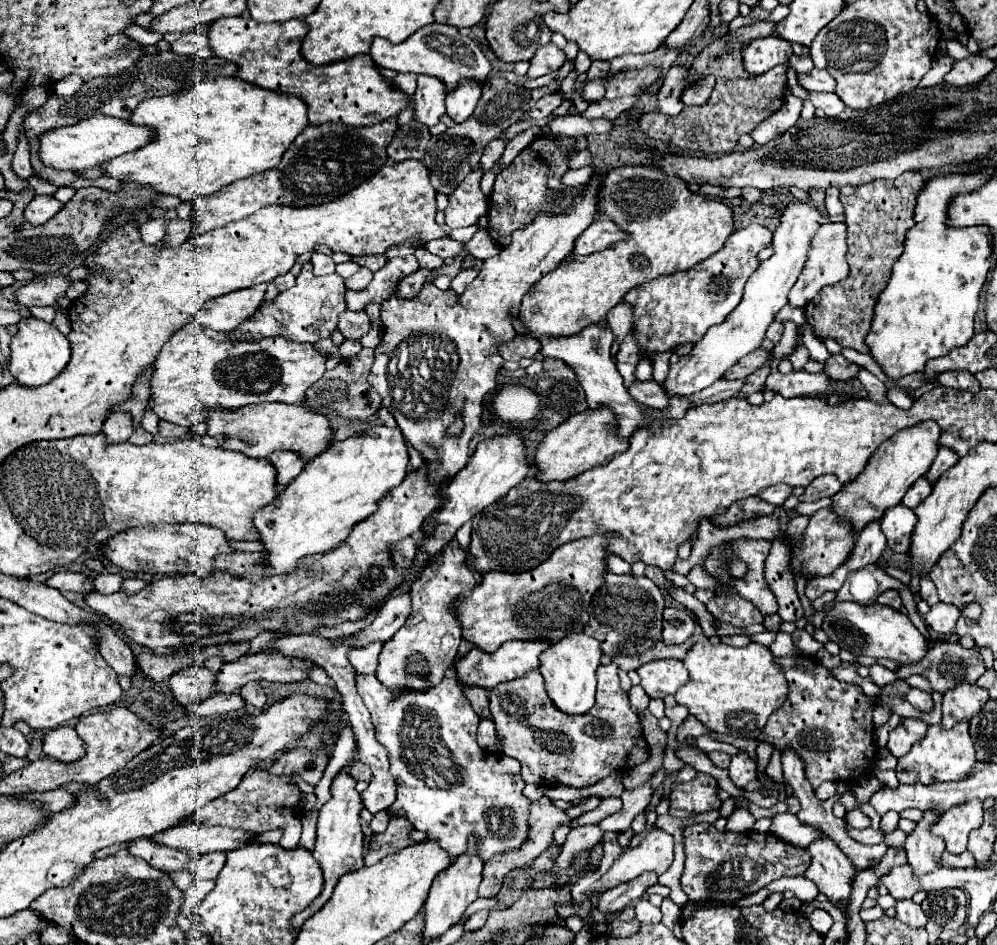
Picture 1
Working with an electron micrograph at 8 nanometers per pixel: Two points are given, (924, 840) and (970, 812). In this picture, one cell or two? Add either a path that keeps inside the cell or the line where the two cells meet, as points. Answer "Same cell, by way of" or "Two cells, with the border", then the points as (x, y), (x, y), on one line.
Two cells, with the border (943, 812), (941, 820), (939, 820), (937, 824), (934, 825), (934, 833), (939, 838), (941, 838), (941, 840), (945, 841), (946, 850)

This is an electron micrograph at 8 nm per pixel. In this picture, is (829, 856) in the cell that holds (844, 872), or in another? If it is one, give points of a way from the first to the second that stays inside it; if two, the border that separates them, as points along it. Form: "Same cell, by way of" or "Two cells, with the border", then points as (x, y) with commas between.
Same cell, by way of (839, 871)

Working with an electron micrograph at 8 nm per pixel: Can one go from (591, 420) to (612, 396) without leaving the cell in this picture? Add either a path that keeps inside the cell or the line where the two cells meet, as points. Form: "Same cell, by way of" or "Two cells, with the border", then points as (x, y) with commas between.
Two cells, with the border (589, 408), (593, 410), (604, 408), (612, 411), (612, 413), (615, 415), (615, 424), (618, 428), (620, 439), (629, 439)

